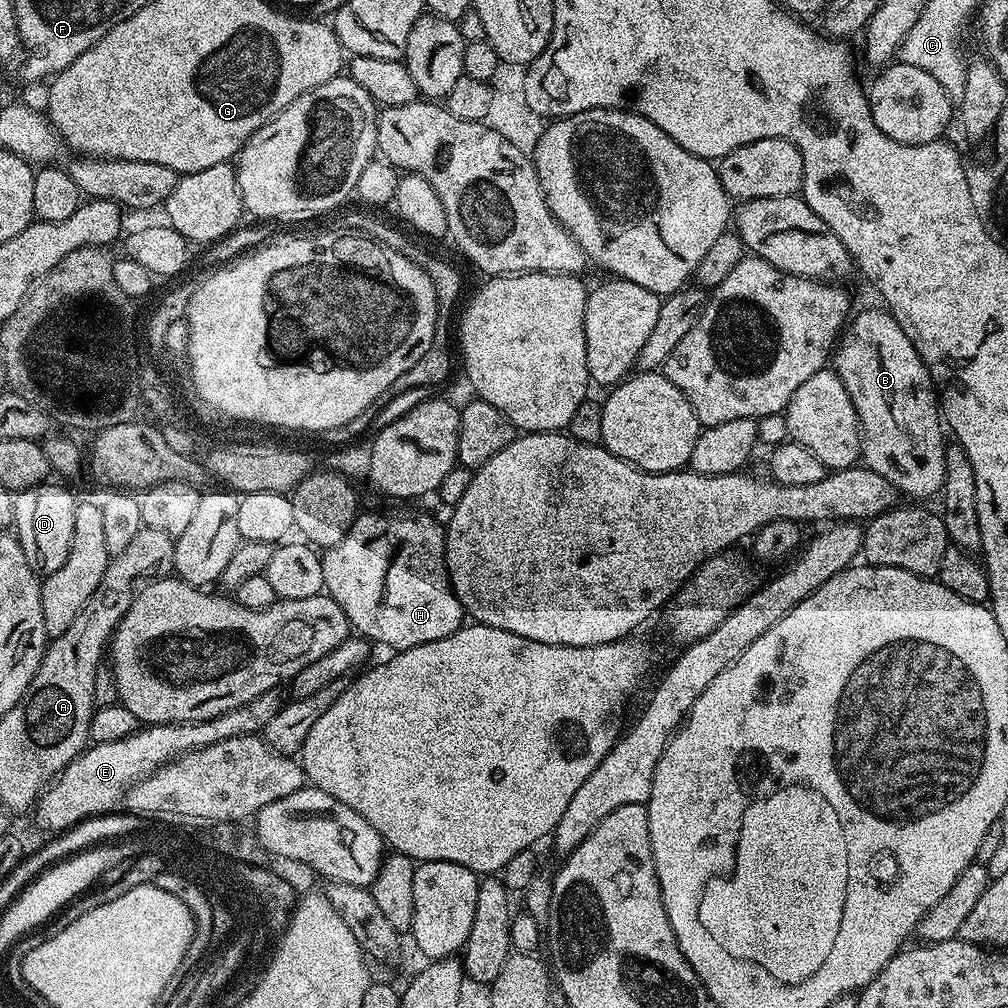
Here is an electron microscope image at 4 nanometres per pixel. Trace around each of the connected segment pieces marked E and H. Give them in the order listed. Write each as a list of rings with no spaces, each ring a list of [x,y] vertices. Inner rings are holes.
[[[276,690],[267,692],[254,698],[246,706],[240,706],[206,722],[150,724],[141,727],[133,736],[105,744],[92,744],[67,764],[64,771],[44,789],[34,805],[37,826],[54,832],[52,834],[63,833],[89,818],[111,813],[115,809],[112,807],[127,797],[133,784],[145,780],[151,772],[156,772],[164,764],[171,764],[179,756],[185,756],[187,752],[199,748],[209,748],[214,742],[222,742],[226,738],[263,733],[270,718],[274,718],[274,714],[278,714],[282,706],[280,694]]]
[[[368,512],[365,516],[364,513],[357,515],[341,544],[336,544],[323,553],[322,574],[324,575],[327,595],[331,596],[334,602],[338,602],[338,606],[342,606],[349,625],[365,640],[369,642],[377,640],[378,643],[392,648],[388,650],[403,650],[414,646],[422,646],[426,642],[438,642],[450,634],[454,634],[465,623],[464,607],[460,605],[454,594],[452,583],[448,577],[448,567],[444,561],[444,533],[445,529],[442,527],[441,521],[439,524],[438,521],[431,520],[428,516],[387,516],[384,512]]]

